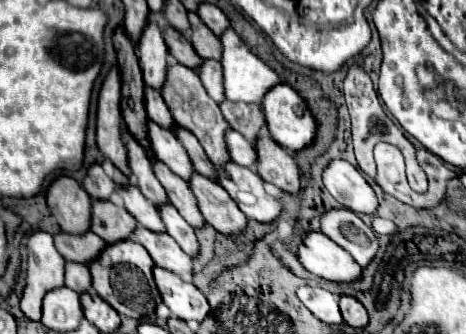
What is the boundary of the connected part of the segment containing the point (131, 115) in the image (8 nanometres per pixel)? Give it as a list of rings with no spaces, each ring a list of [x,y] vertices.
[[[122,28],[114,30],[112,44],[118,52],[118,68],[122,76],[122,118],[128,128],[128,132],[146,148],[148,156],[152,156],[152,150],[148,148],[146,140],[146,110],[144,110],[144,84],[142,84],[142,72],[138,66],[138,58],[134,52],[134,44],[128,40],[126,32]]]

